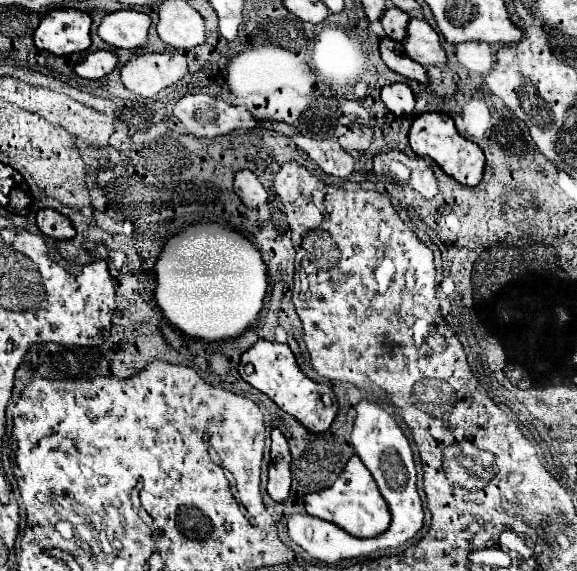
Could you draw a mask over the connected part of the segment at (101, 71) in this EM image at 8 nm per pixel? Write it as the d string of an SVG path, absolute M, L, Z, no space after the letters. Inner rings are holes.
M94 51L88 53L84 61L74 65L76 75L80 75L82 79L102 79L104 75L112 73L118 67L118 57L112 51Z

